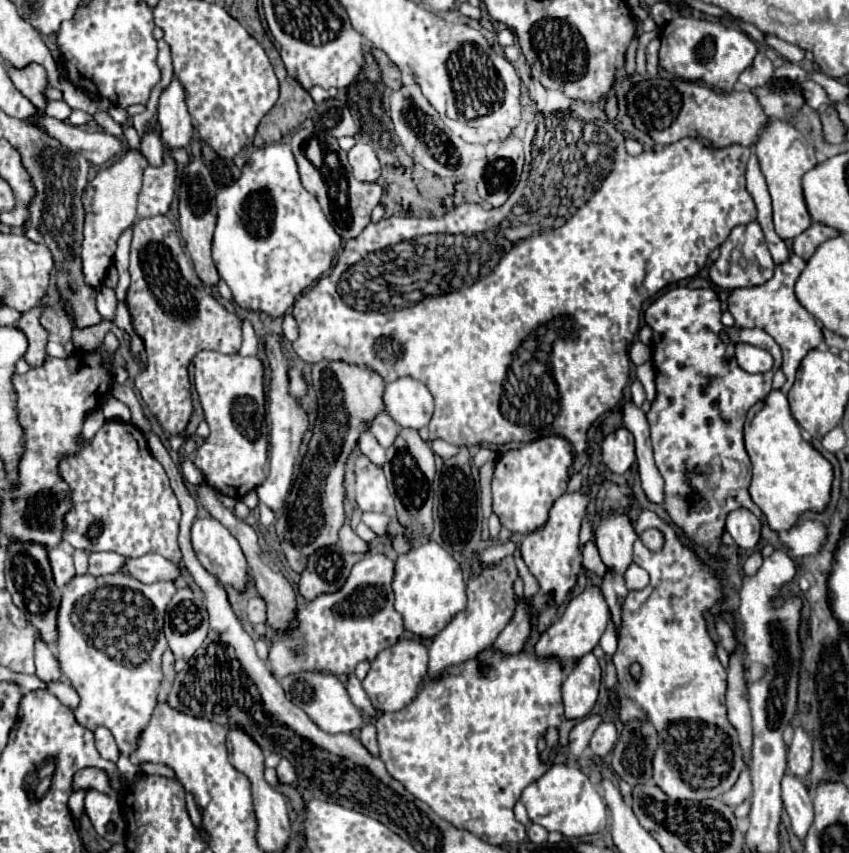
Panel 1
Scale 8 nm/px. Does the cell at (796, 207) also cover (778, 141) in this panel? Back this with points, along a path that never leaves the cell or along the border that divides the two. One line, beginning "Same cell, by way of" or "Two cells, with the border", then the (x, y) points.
Same cell, by way of (780, 174)

